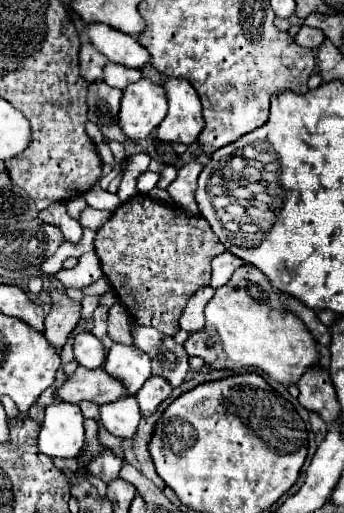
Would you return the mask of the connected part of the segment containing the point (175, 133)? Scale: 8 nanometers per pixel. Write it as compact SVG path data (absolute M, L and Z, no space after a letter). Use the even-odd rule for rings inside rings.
M168 78L164 90L168 94L168 114L162 120L160 128L156 128L154 138L160 142L196 142L198 134L204 128L202 106L196 90L192 84L188 84L188 80L178 78Z

